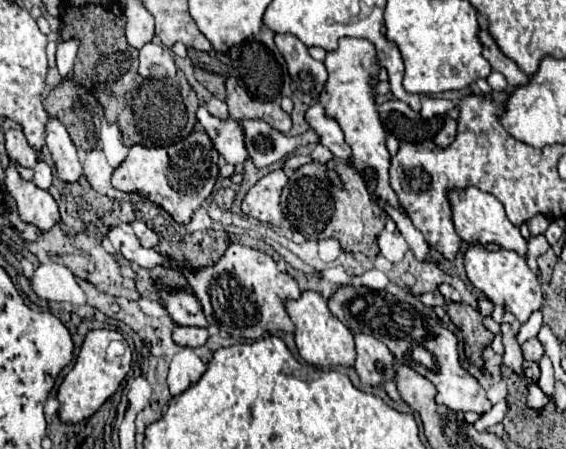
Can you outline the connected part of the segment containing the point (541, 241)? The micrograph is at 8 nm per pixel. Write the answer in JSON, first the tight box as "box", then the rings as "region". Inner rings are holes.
{"box":[525,235,550,275],"region":[[[538,235],[528,241],[528,251],[525,260],[531,270],[537,275],[540,273],[537,265],[537,258],[542,253],[547,252],[549,248],[550,245],[544,235]]]}

